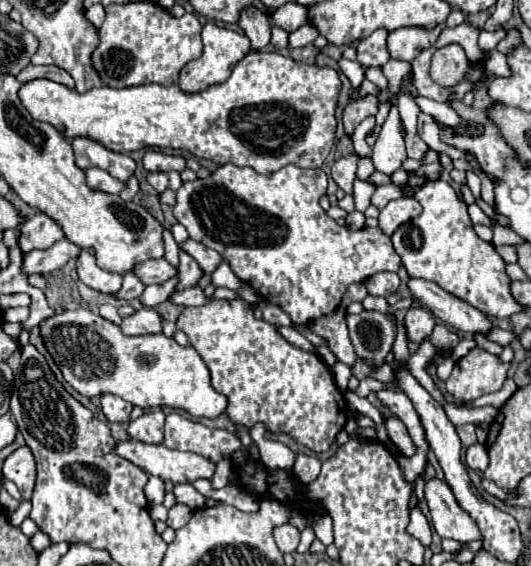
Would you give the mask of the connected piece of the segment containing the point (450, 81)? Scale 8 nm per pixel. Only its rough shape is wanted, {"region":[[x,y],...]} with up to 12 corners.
{"region":[[459,45],[441,47],[431,61],[431,79],[455,87],[463,77],[483,79]]}

